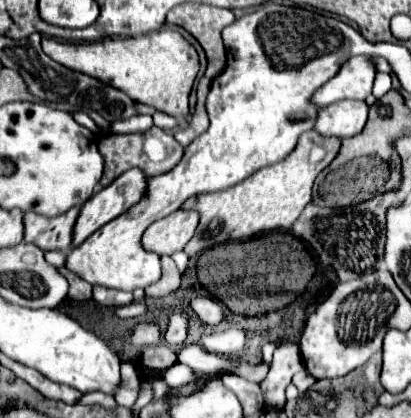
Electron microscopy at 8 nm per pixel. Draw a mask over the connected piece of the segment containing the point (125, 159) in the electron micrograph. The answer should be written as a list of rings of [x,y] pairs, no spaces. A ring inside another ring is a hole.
[[[152,127],[148,133],[110,135],[110,137],[104,137],[104,139],[98,141],[98,151],[104,157],[104,175],[100,179],[100,187],[110,185],[118,175],[122,175],[126,169],[132,169],[132,167],[138,167],[148,177],[154,177],[154,175],[168,173],[172,167],[178,165],[178,161],[184,155],[182,145],[174,137],[170,137],[164,131],[160,131],[158,127]],[[148,133],[166,141],[168,151],[170,151],[170,159],[166,159],[164,163],[152,163],[142,153],[142,143],[144,143],[144,137]]]

